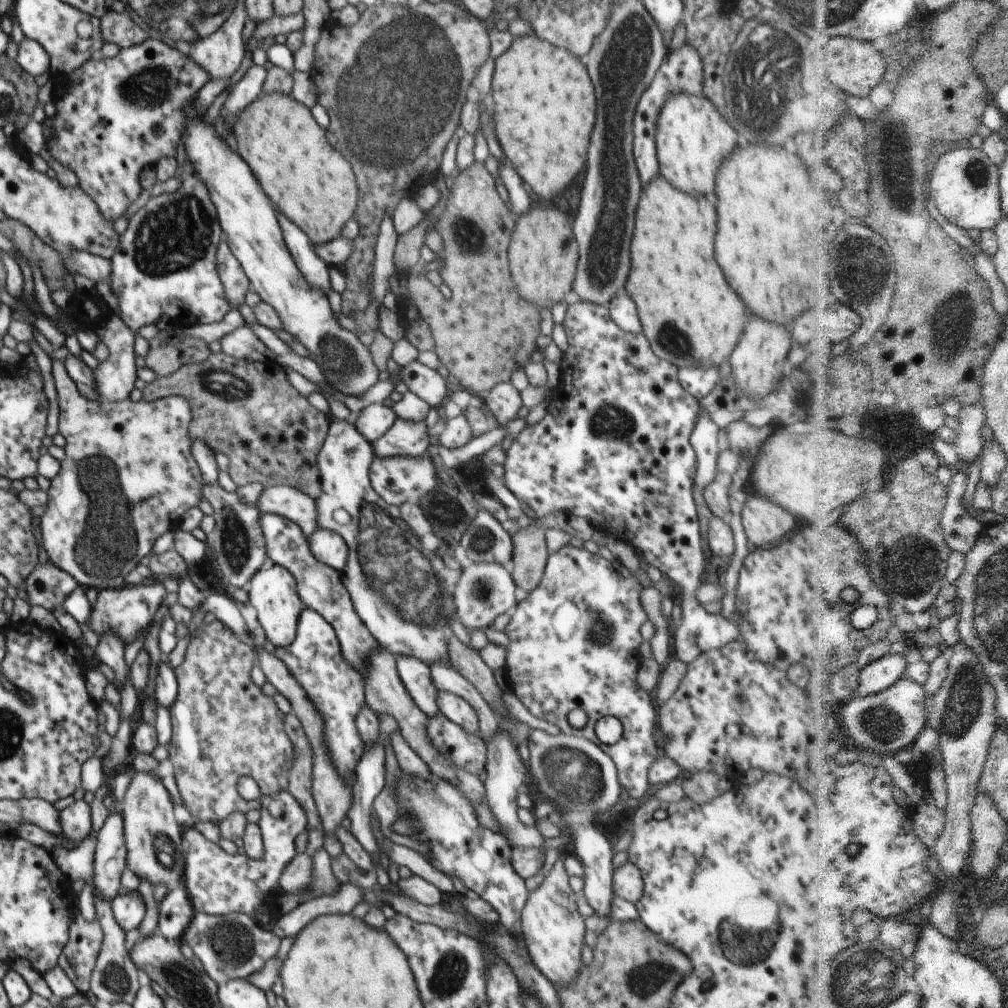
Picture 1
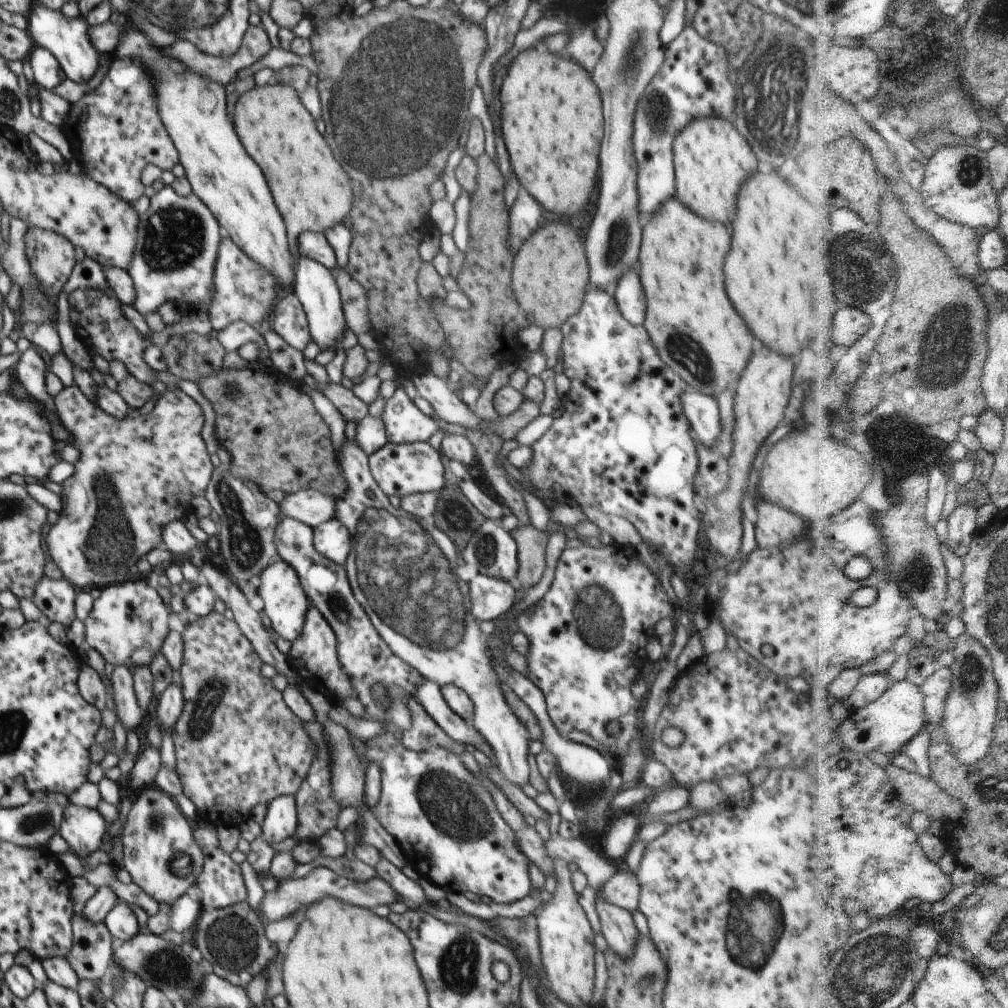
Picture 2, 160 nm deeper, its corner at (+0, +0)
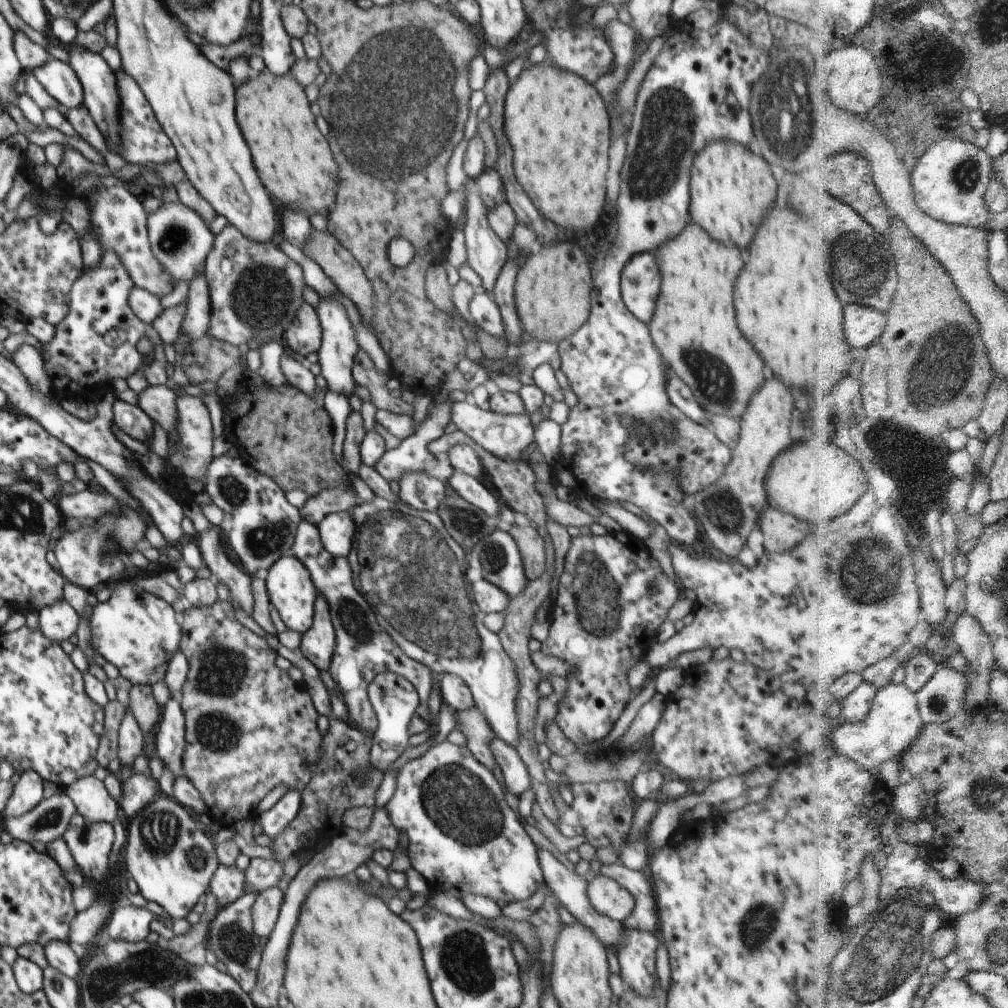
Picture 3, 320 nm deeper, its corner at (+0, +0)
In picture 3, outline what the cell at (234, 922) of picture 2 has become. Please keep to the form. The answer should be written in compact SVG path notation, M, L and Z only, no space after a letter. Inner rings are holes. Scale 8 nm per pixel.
M245 893L238 900L219 910L217 917L211 922L206 947L210 949L228 967L234 980L247 992L251 993L257 983L258 971L263 955L260 937L254 932L251 917L256 893Z

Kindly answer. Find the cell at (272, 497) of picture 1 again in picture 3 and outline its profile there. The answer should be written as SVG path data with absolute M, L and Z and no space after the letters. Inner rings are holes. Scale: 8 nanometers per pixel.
M324 489L317 495L310 496L306 505L301 508L300 514L304 521L317 525L326 518L327 514L352 511L360 504L360 498L355 490L343 489Z

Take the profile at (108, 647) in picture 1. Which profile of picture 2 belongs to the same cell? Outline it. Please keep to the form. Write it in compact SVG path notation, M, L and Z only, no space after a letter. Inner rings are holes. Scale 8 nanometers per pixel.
M118 665L110 679L112 692L114 692L117 720L121 721L126 732L129 730L135 732L146 713L141 709L133 689L133 670Z

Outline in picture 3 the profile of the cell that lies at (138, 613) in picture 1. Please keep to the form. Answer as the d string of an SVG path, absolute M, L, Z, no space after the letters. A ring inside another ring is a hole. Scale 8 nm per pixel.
M132 582L118 584L110 599L91 612L91 645L133 685L152 685L165 680L169 662L179 650L182 636L179 615L169 602Z

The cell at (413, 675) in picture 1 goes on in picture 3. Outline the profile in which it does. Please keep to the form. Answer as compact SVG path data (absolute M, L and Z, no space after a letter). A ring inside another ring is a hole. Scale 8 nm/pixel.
M498 737L490 743L495 762L500 765L504 776L504 784L510 794L518 798L531 788L531 776L522 758L514 746Z

